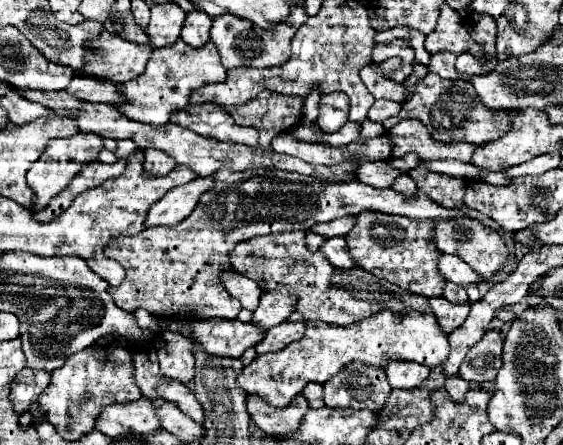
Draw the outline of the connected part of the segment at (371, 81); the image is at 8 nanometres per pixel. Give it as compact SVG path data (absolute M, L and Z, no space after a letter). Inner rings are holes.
M386 61L386 65L366 65L366 87L376 99L392 99L396 103L406 103L408 95L402 85L394 85L394 81L386 81L386 73L396 69L398 61Z

